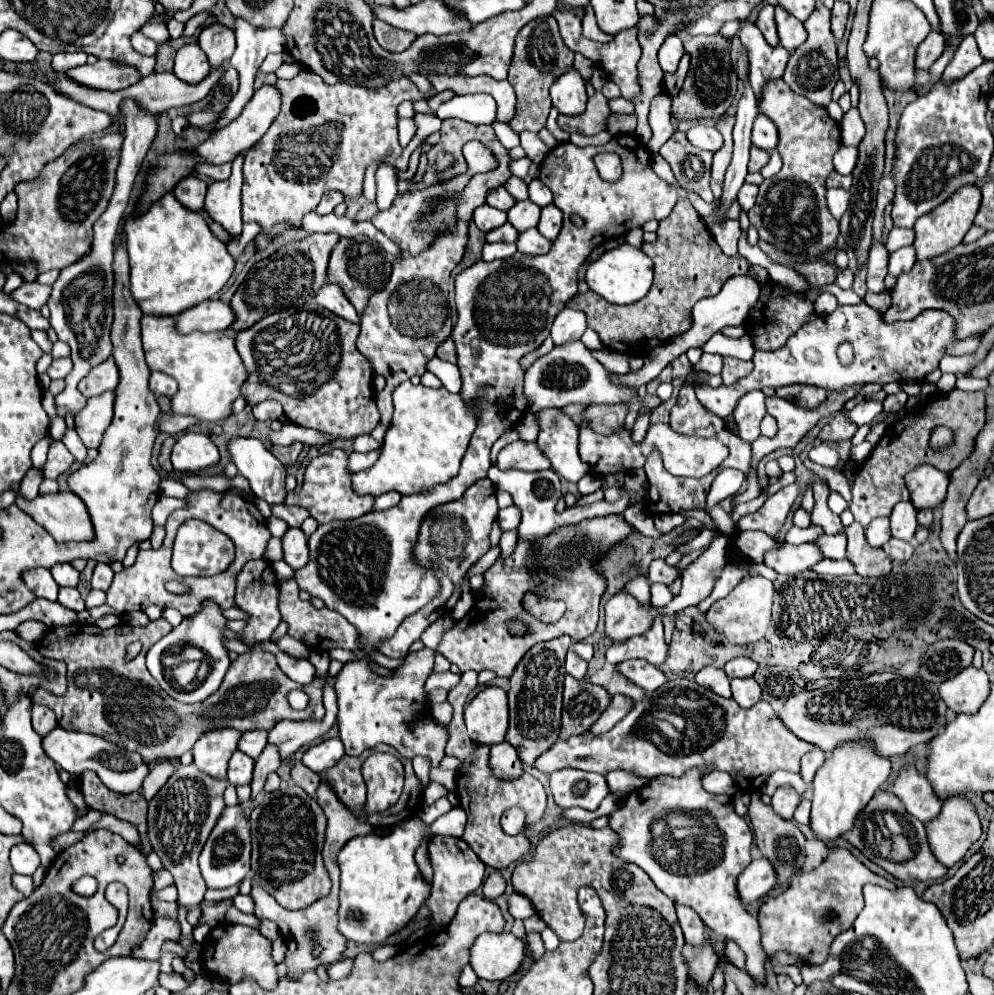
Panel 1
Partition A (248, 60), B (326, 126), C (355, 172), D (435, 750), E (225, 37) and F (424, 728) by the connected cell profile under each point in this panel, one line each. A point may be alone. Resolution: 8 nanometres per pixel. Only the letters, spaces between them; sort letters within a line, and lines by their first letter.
A
B C
D F
E

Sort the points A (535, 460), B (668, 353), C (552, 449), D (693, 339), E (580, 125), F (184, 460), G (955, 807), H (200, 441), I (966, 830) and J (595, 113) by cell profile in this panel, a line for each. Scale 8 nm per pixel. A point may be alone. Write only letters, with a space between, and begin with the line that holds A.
A
B D
C
E J
F H
G I

